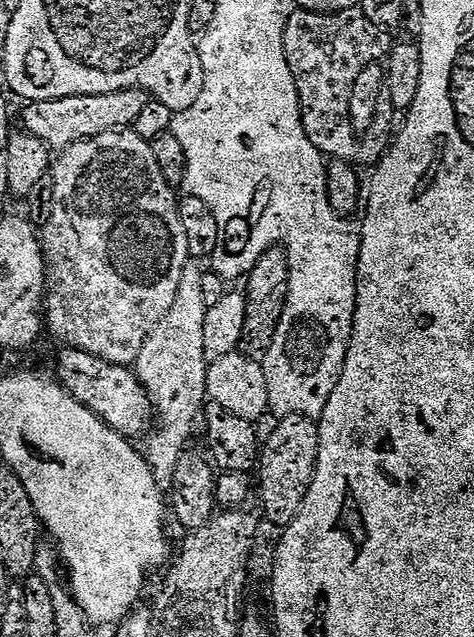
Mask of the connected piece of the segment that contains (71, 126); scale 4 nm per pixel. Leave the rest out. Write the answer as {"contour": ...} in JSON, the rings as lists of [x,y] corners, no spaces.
{"contour":[[[120,88],[111,94],[79,94],[71,98],[35,100],[24,105],[24,131],[48,144],[50,149],[64,150],[75,142],[103,134],[107,130],[128,128],[139,118],[143,106],[150,100],[142,88]]]}

